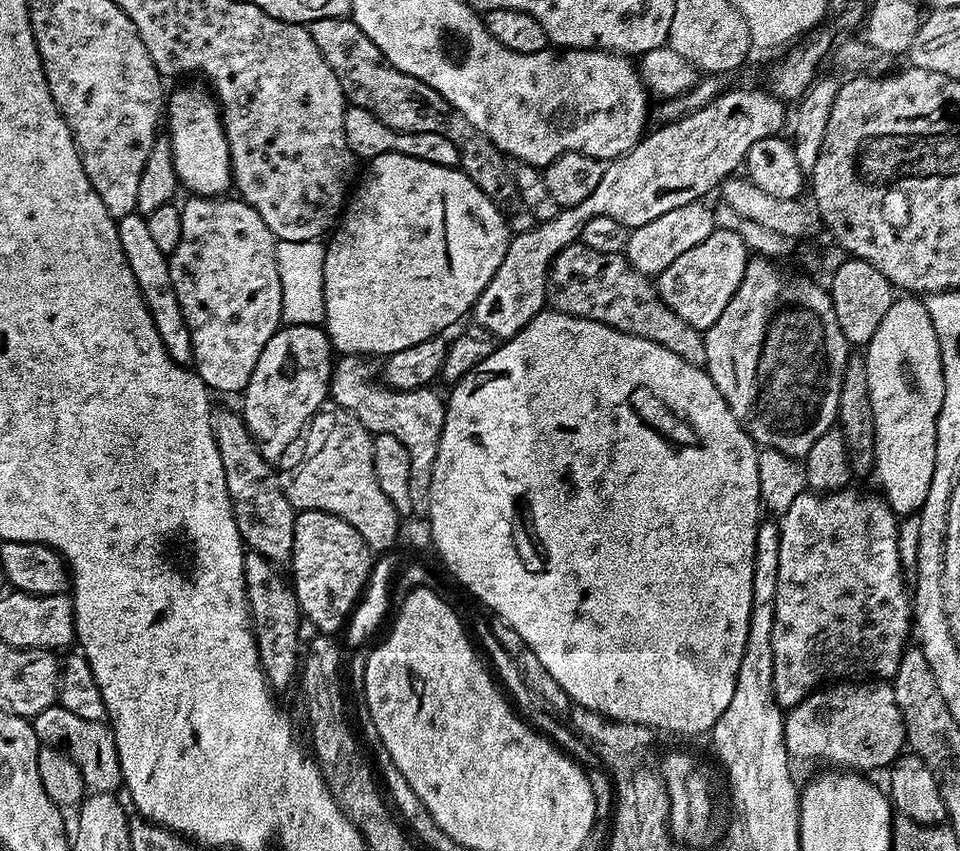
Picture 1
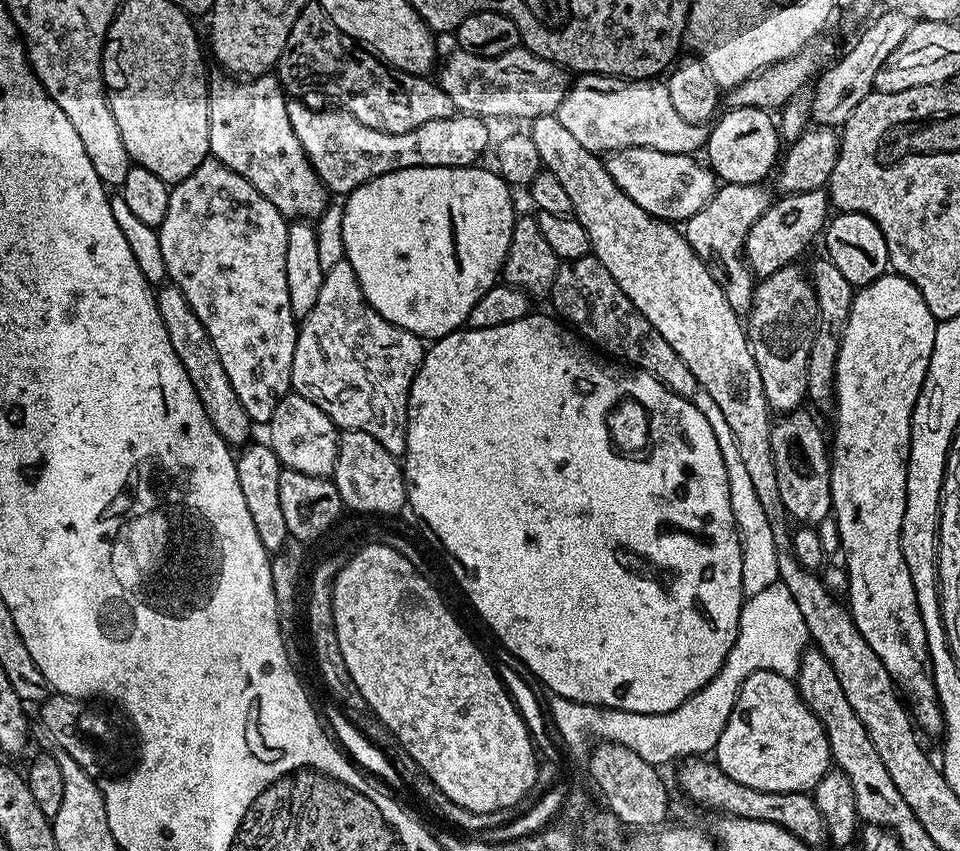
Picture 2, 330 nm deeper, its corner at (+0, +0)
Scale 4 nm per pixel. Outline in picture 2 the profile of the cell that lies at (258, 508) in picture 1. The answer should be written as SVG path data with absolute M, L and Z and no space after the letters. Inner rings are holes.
M165 283L156 292L156 305L158 314L162 314L166 334L170 337L170 346L174 346L178 362L186 366L186 374L190 374L190 382L194 382L194 390L198 390L198 398L218 434L232 446L249 443L251 436L248 435L251 434L252 428L254 429L254 421L246 414L242 402L238 402L238 394L234 394L234 386L230 386L230 378L226 378L226 370L218 358L218 350L214 350L214 342L210 342L210 334L206 334L202 318L198 318L198 314L190 310L186 294L182 294L176 284Z

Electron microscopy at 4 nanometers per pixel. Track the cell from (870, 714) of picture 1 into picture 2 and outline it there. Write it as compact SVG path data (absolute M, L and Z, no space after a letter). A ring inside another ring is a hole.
M758 670L754 674L750 674L750 678L746 678L746 682L742 682L742 686L738 690L738 698L734 702L734 710L726 722L726 730L722 730L722 738L718 738L718 742L714 749L714 762L723 772L730 774L730 778L742 782L742 786L754 786L754 790L770 790L771 792L808 792L809 790L815 789L819 781L830 771L831 759L832 751L828 745L826 730L822 726L822 722L806 707L799 690L796 689L795 683L793 683L789 677L783 676L782 674L774 674L770 670Z

